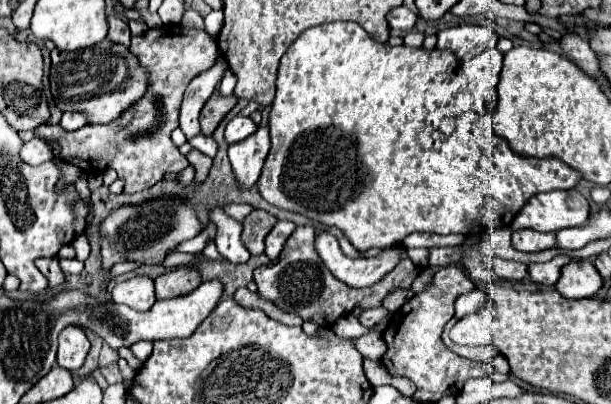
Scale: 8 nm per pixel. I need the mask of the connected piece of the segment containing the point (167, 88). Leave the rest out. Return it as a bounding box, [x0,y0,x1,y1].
[33,25,213,193]

